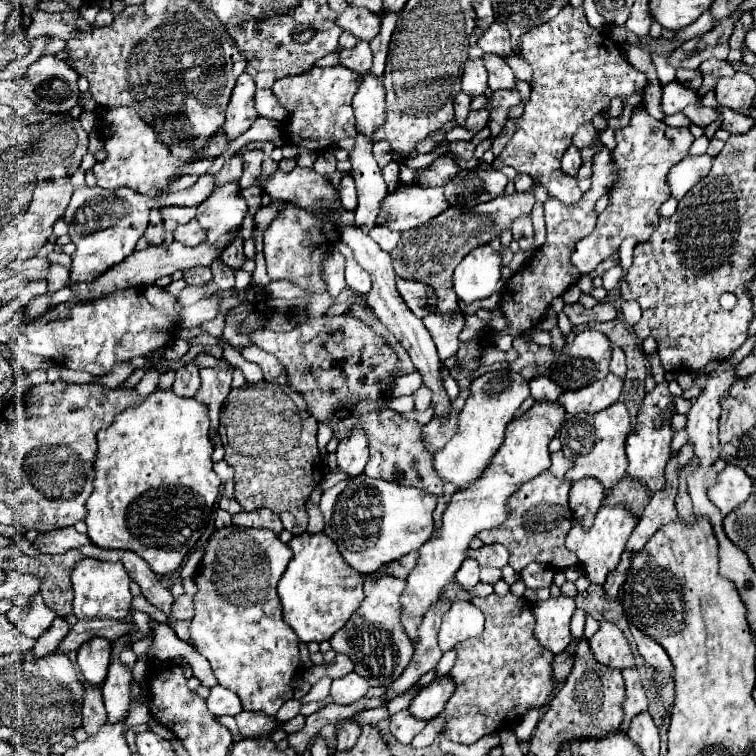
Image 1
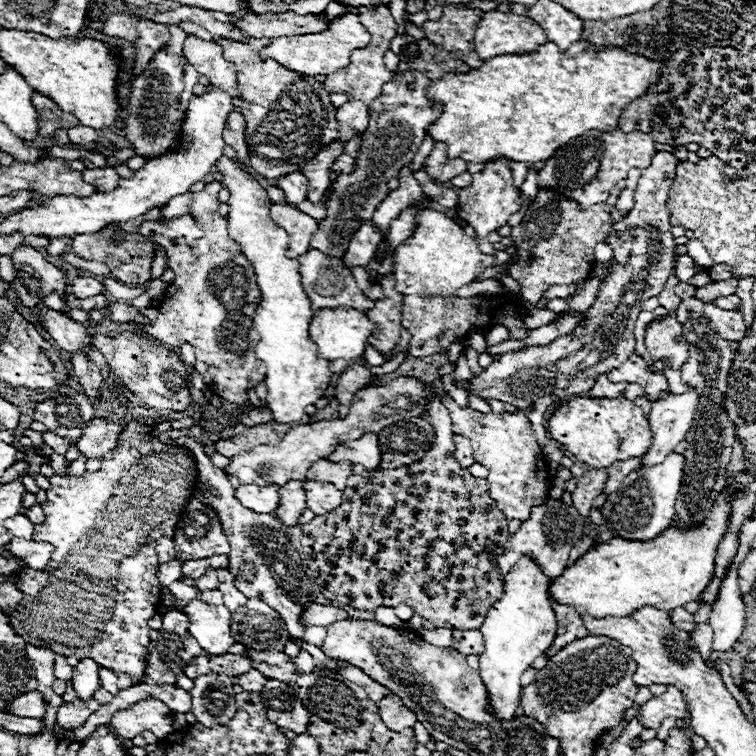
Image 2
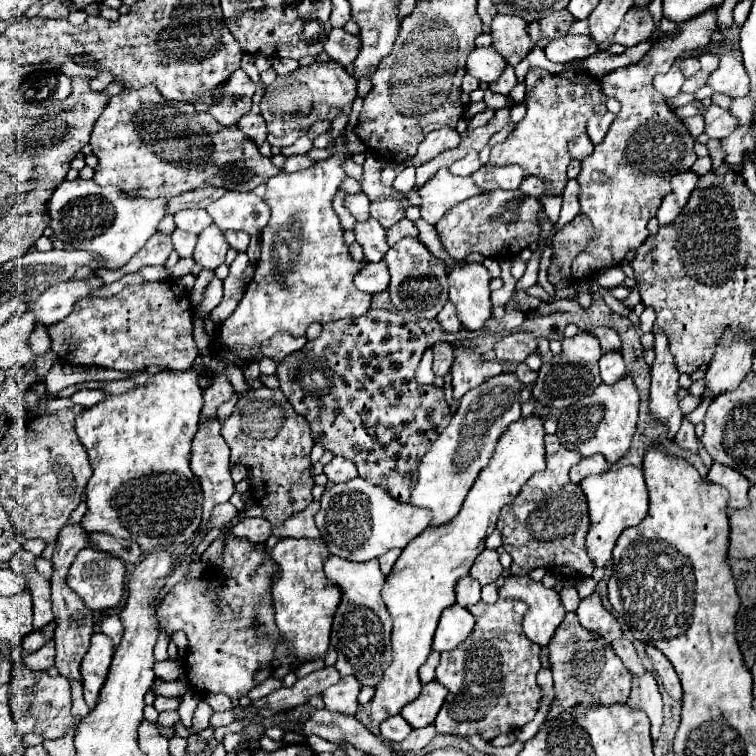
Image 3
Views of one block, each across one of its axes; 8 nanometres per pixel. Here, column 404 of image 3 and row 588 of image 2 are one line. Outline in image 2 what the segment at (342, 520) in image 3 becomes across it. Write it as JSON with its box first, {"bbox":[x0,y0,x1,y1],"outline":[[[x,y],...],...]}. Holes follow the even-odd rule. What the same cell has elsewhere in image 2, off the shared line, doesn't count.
{"bbox":[480,556,556,720],"outline":[[[524,556],[504,578],[504,596],[496,604],[492,604],[484,624],[480,626],[480,632],[484,636],[484,654],[480,654],[480,678],[484,682],[484,686],[488,688],[490,712],[498,720],[512,720],[516,716],[516,708],[520,706],[522,672],[534,662],[536,656],[544,654],[556,638],[556,616],[550,606],[550,598],[548,598],[548,590],[546,590],[548,584],[550,584],[550,580],[542,574],[538,564],[532,562],[528,556]]]}

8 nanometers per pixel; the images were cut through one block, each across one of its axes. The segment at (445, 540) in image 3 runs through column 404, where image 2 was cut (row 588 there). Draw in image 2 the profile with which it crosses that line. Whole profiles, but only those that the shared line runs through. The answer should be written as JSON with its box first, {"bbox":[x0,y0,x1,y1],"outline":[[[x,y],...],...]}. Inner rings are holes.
{"bbox":[550,472,752,618],"outline":[[[742,472],[730,476],[726,492],[716,498],[708,524],[700,524],[700,528],[692,528],[692,532],[680,532],[676,522],[672,522],[664,536],[650,542],[612,538],[606,544],[594,544],[580,560],[576,560],[576,564],[568,566],[556,580],[550,582],[550,600],[574,606],[580,614],[588,612],[594,618],[630,616],[644,606],[672,610],[696,600],[714,576],[716,548],[726,530],[734,482],[748,484],[752,482],[752,476]]]}

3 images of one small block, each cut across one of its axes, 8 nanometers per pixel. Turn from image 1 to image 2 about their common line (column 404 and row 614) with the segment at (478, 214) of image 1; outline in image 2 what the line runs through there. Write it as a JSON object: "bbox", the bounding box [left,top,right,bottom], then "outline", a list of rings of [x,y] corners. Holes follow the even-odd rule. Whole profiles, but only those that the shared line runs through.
{"bbox":[232,598,288,650],"outline":[[[248,598],[242,608],[232,612],[232,634],[252,638],[254,650],[284,650],[288,642],[282,618],[258,598]]]}

